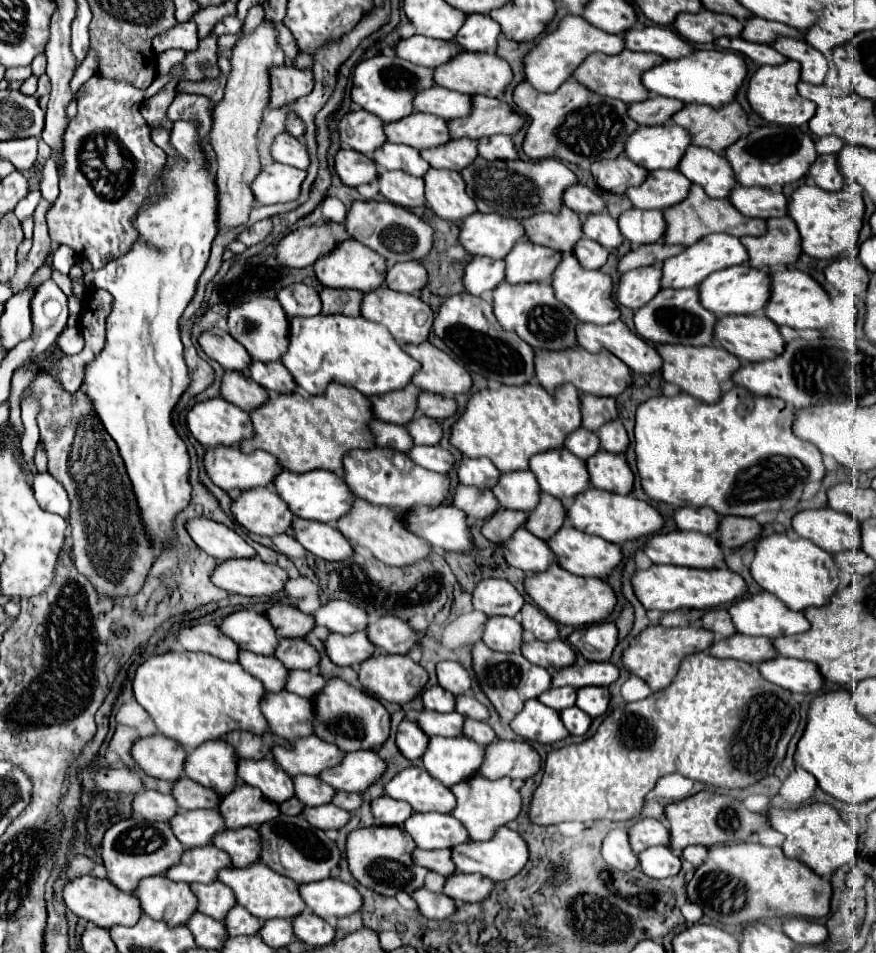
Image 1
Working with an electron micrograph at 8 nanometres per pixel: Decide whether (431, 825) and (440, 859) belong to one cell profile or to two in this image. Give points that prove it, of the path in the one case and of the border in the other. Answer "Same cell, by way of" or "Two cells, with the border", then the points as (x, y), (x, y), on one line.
Two cells, with the border (417, 848), (430, 851), (436, 849), (452, 850)

